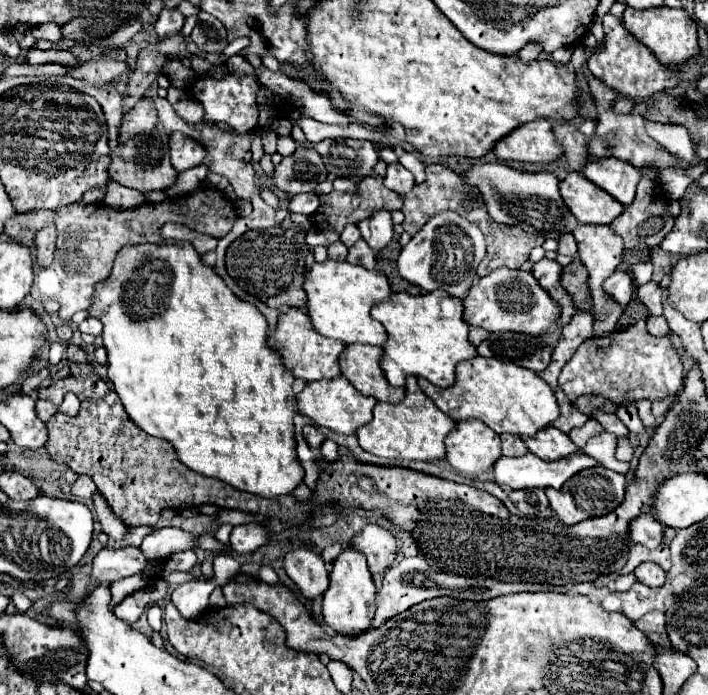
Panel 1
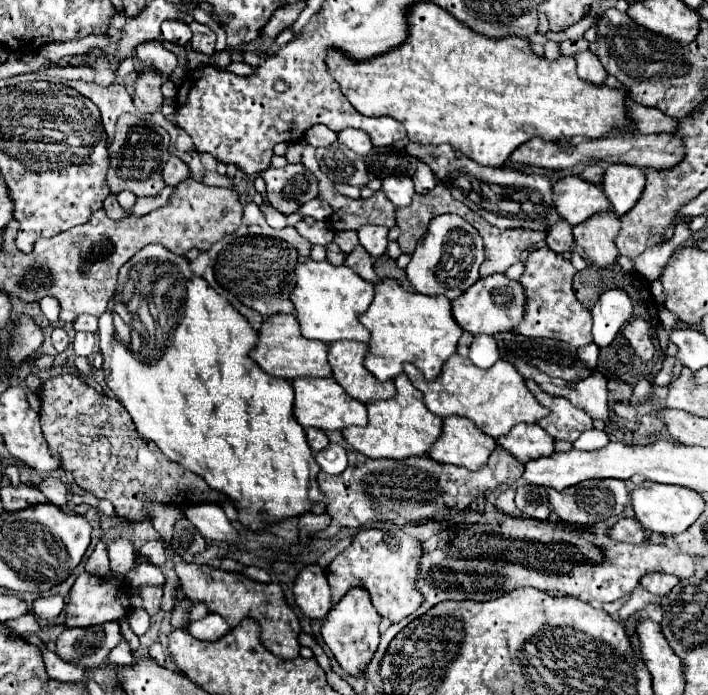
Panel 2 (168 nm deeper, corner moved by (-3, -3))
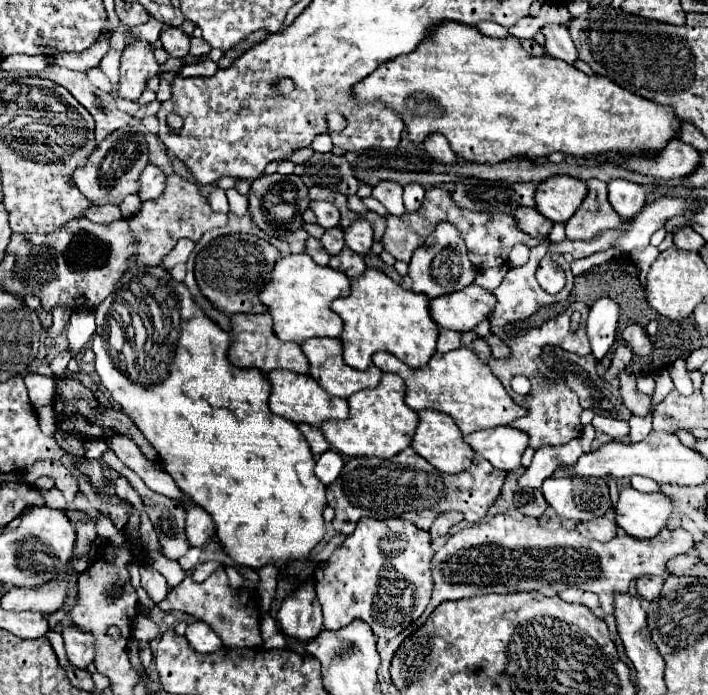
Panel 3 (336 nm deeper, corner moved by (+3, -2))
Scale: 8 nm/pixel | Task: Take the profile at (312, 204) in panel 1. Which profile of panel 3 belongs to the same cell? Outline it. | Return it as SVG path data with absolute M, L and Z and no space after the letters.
M312 201L310 209L316 213L318 223L324 229L332 229L332 227L340 225L340 211L330 201Z

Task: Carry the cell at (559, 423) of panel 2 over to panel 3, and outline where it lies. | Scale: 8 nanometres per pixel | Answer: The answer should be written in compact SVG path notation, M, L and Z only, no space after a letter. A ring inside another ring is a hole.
M548 241L542 243L542 245L536 245L530 249L530 259L526 265L522 267L512 267L504 281L500 283L500 287L496 287L492 291L492 295L496 297L496 307L492 309L488 321L490 321L490 331L494 335L498 335L510 349L510 357L508 359L488 359L488 367L492 369L492 373L500 379L500 383L504 385L504 389L508 391L508 395L512 397L512 401L520 407L524 407L528 411L528 415L524 419L518 419L518 421L512 421L510 427L514 429L520 429L524 433L528 433L530 437L530 447L536 451L544 445L566 445L570 439L576 439L582 435L582 425L580 425L580 413L582 413L582 407L578 403L578 397L572 389L568 389L568 385L564 385L564 377L560 377L560 373L550 373L552 369L548 369L544 365L544 361L540 359L540 351L544 345L554 345L554 347L560 347L568 353L576 353L576 355L588 355L590 353L590 343L588 343L588 337L584 333L584 325L580 325L574 333L570 331L570 315L574 311L580 311L584 313L584 321L586 321L586 315L588 315L588 309L582 305L582 303L572 303L566 313L562 315L556 315L548 321L544 321L540 327L524 327L526 319L530 319L540 307L546 307L546 305L554 305L554 303L560 303L564 299L568 299L570 291L572 291L572 285L574 285L574 275L572 275L570 269L570 263L562 257L562 255L554 255L554 261L562 267L564 273L566 273L566 287L558 293L558 295L550 295L546 293L534 273L538 269L538 263L542 261L542 257L546 255L548 251ZM514 375L526 375L532 383L532 391L528 395L516 395L510 387L510 379Z

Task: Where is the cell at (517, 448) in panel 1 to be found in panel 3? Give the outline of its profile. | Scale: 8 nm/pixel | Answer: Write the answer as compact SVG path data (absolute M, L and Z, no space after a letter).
M412 447L400 451L390 459L380 457L354 457L344 465L340 477L326 487L328 505L334 507L336 517L332 521L334 529L350 535L356 523L362 517L388 519L402 517L412 521L420 529L428 531L438 513L444 511L460 511L464 519L476 523L486 517L488 509L502 493L502 485L506 479L506 471L500 471L490 465L484 457L474 457L472 465L456 475L442 473L434 469L426 459L416 455Z

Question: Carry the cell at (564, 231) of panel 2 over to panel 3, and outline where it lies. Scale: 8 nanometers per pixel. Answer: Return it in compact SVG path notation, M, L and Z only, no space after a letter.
M518 209L516 225L520 225L520 229L524 229L524 233L528 233L532 237L548 235L552 229L552 221L544 219L536 209Z

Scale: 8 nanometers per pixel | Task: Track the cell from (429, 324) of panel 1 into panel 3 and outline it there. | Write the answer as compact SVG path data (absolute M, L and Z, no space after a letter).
M366 269L360 277L350 279L350 295L332 301L330 309L344 321L342 355L344 363L354 369L368 369L376 351L388 351L410 367L424 367L436 351L438 327L428 311L428 297L404 289L386 277L380 269Z

